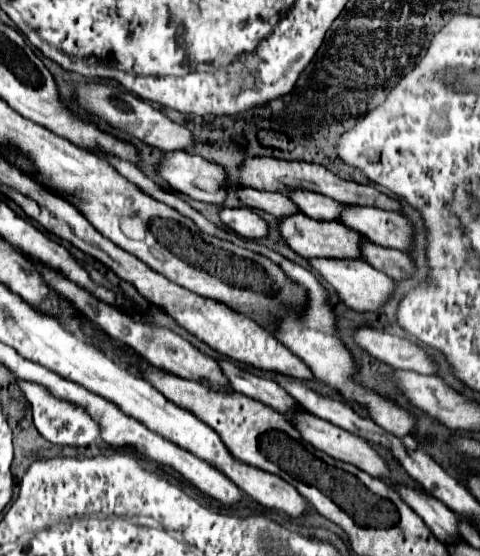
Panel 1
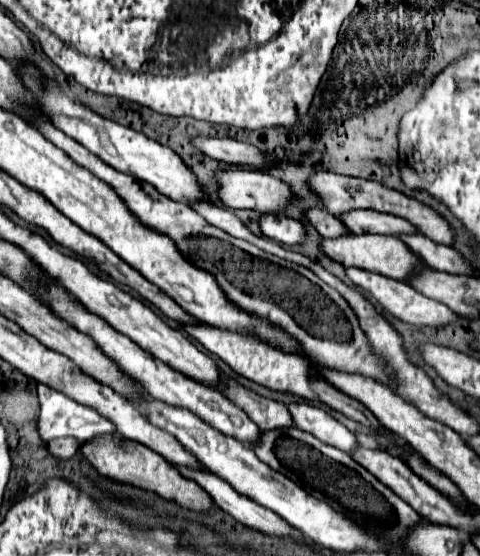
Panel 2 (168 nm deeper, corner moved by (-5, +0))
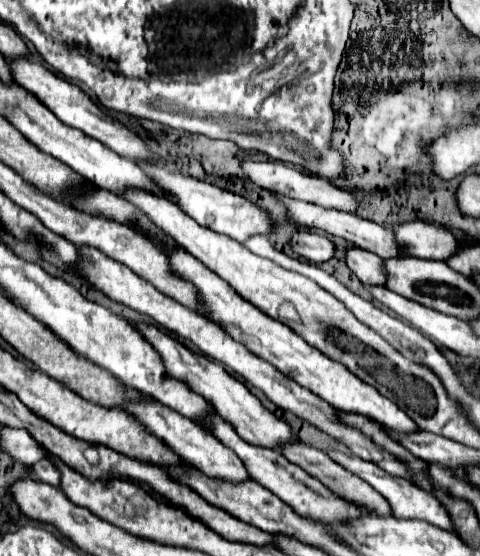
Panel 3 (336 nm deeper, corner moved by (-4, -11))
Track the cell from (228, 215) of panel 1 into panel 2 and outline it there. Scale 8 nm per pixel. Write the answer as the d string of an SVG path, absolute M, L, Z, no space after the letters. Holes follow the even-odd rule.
M265 213L259 217L259 229L265 237L283 245L297 245L305 235L305 227L301 225L301 221L273 213Z

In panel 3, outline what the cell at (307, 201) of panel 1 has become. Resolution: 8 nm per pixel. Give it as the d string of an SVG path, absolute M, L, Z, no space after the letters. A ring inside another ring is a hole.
M408 222L394 228L396 240L408 250L410 256L446 262L458 250L462 240L448 228L432 226L426 222Z

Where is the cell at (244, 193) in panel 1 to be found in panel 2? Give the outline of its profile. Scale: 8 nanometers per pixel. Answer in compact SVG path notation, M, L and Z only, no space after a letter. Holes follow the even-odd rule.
M309 209L309 211L303 211L303 215L307 217L307 221L319 231L319 235L323 237L339 237L341 233L349 233L339 221L335 215L323 211L323 209Z

